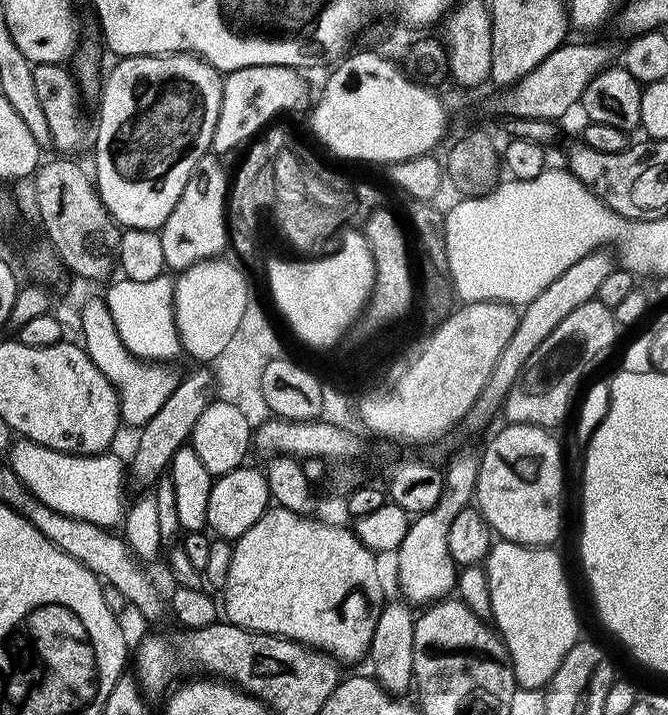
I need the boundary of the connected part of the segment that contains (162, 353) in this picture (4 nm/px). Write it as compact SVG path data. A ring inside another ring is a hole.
M165 274L153 278L151 282L134 282L123 278L117 280L117 284L107 285L106 299L110 316L114 318L114 325L126 350L149 362L168 362L172 360L171 356L180 356L182 351L172 309L173 277Z

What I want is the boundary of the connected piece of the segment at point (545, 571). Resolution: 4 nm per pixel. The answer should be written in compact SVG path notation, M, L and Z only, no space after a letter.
M500 540L488 551L491 617L496 620L495 631L507 649L507 659L521 689L547 686L562 666L562 658L581 639L576 604L556 550L552 546L529 548L527 544Z

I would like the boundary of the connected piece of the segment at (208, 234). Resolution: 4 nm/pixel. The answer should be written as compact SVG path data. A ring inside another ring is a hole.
M215 155L202 157L194 166L178 206L170 210L163 228L159 229L162 238L162 251L166 253L166 265L169 269L183 270L195 263L219 257L225 251L228 242L226 223L226 205L230 191L230 176L224 173L221 161Z

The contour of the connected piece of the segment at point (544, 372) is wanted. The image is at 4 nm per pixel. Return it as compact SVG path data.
M594 299L570 310L570 314L554 326L554 331L544 339L542 346L530 354L520 377L508 391L502 405L505 421L508 424L533 424L539 428L555 429L555 424L567 418L572 399L574 404L585 383L584 376L590 375L607 358L608 351L617 347L616 331L618 325L613 309L607 308L600 300Z

